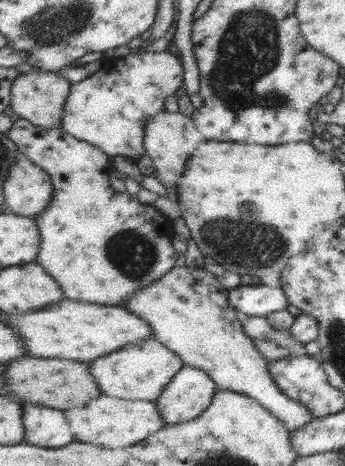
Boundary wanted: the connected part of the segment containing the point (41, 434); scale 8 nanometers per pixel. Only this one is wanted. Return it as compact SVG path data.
M37 404L24 405L25 443L43 447L62 448L75 442L75 433L64 410Z

